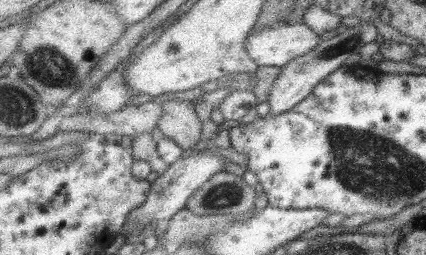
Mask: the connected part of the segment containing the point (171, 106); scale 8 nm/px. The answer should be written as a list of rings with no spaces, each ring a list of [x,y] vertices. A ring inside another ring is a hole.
[[[168,101],[164,105],[164,116],[160,118],[158,127],[161,135],[170,137],[184,150],[193,150],[202,136],[204,136],[204,125],[199,117],[194,102]]]

